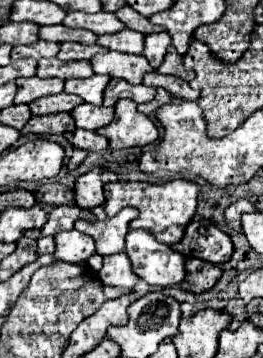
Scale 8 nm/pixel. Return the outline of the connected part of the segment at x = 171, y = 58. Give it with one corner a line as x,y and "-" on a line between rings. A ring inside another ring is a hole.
170,46
168,52
166,52
166,58
162,62
162,66
158,68
160,74
174,74
174,76
180,76
184,80
192,80
194,78
194,72
186,72
184,66
182,66
182,56
178,56
178,52

